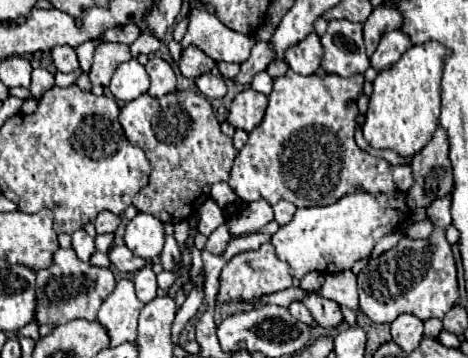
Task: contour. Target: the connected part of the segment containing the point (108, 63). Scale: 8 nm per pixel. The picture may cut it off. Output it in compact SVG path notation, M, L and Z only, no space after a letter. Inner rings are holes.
M98 44L98 48L94 50L94 64L90 70L90 80L92 84L98 86L108 86L110 84L110 76L116 70L118 64L130 60L130 48L126 44Z

